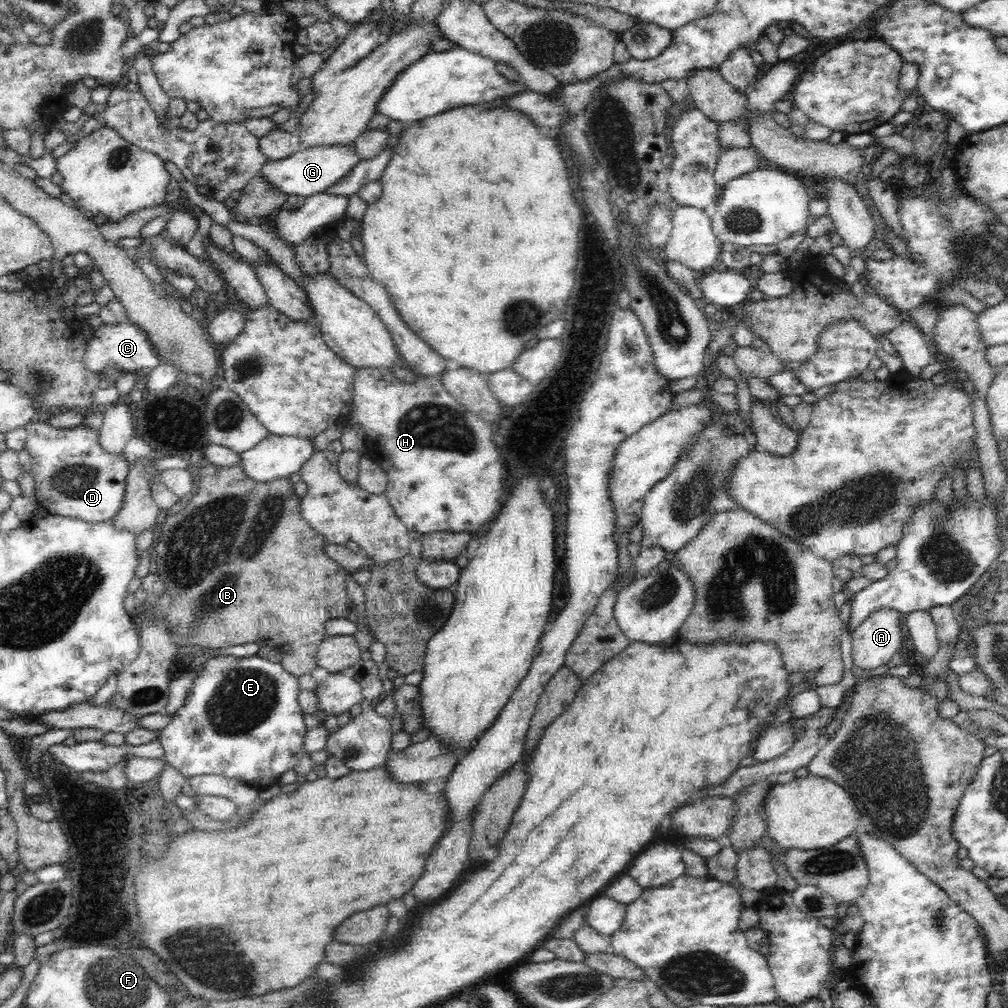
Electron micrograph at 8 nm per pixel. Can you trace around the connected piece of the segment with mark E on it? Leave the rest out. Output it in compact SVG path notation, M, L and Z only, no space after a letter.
M258 655L246 658L214 656L214 658L210 657L203 665L204 667L198 672L198 677L194 680L192 688L186 694L183 706L175 712L170 724L167 724L166 728L160 731L159 742L166 752L166 764L176 768L186 778L201 774L216 774L239 780L241 783L245 785L249 784L252 788L257 788L258 790L265 789L272 784L278 784L280 775L288 772L288 770L292 770L296 766L296 763L306 755L304 735L308 730L306 729L306 725L304 725L303 715L305 712L300 708L298 702L299 691L301 690L298 677L290 675L285 670L286 665L284 662L274 662Z

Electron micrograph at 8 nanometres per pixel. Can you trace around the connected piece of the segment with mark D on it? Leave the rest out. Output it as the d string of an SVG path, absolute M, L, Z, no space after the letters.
M35 420L25 426L28 431L24 448L32 457L32 475L35 480L35 499L40 508L54 516L69 516L84 522L106 522L116 516L122 508L126 479L129 473L128 465L122 454L106 452L99 443L99 430L83 425L76 428L54 428L47 422Z

